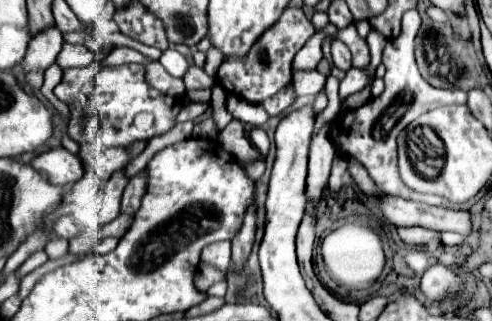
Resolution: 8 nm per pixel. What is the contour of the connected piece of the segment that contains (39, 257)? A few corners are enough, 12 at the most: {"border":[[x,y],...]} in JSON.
{"border":[[42,249],[31,254],[17,269],[17,276],[25,275],[48,260]]}

